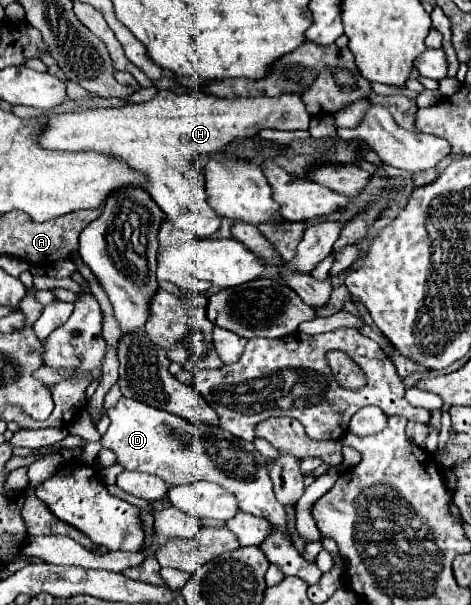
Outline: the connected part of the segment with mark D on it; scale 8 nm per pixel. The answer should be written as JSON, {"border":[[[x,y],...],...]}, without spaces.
{"border":[[[121,398],[107,410],[107,416],[111,418],[111,426],[101,436],[103,448],[113,450],[117,454],[117,462],[125,470],[155,474],[169,486],[191,484],[199,480],[217,482],[237,498],[237,506],[243,512],[261,516],[275,528],[287,532],[285,508],[273,494],[269,464],[251,442],[233,438],[233,434],[221,426],[185,422],[185,418],[151,408],[133,398]]]}

